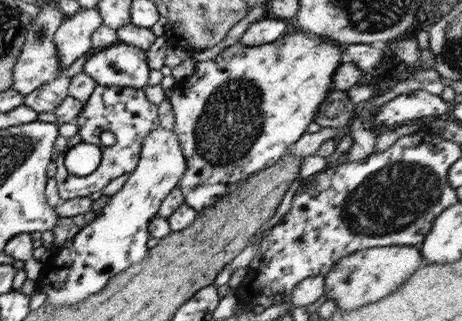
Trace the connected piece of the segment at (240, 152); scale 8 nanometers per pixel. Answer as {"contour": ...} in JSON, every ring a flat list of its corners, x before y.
{"contour":[[291,27,275,42,246,47,239,40,213,60,196,62,192,76,178,83,168,94,176,120,173,131,187,160,186,172,177,184,186,204,199,212,231,194,249,176,276,164,307,132,308,125,315,122,334,73,345,60,341,53,342,46,336,42,324,42,316,36,308,36,300,28]]}

